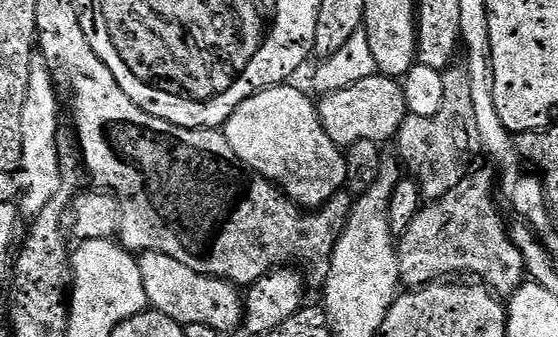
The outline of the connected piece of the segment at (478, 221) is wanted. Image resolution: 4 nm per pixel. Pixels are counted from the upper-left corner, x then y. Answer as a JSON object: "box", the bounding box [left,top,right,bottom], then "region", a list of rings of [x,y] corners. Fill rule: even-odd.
{"box":[397,173,526,298],"region":[[[466,173],[440,200],[421,206],[407,226],[397,250],[402,285],[415,289],[452,277],[452,272],[470,272],[470,277],[480,278],[498,297],[508,298],[526,283],[523,254],[493,201],[495,176],[475,173]]]}

